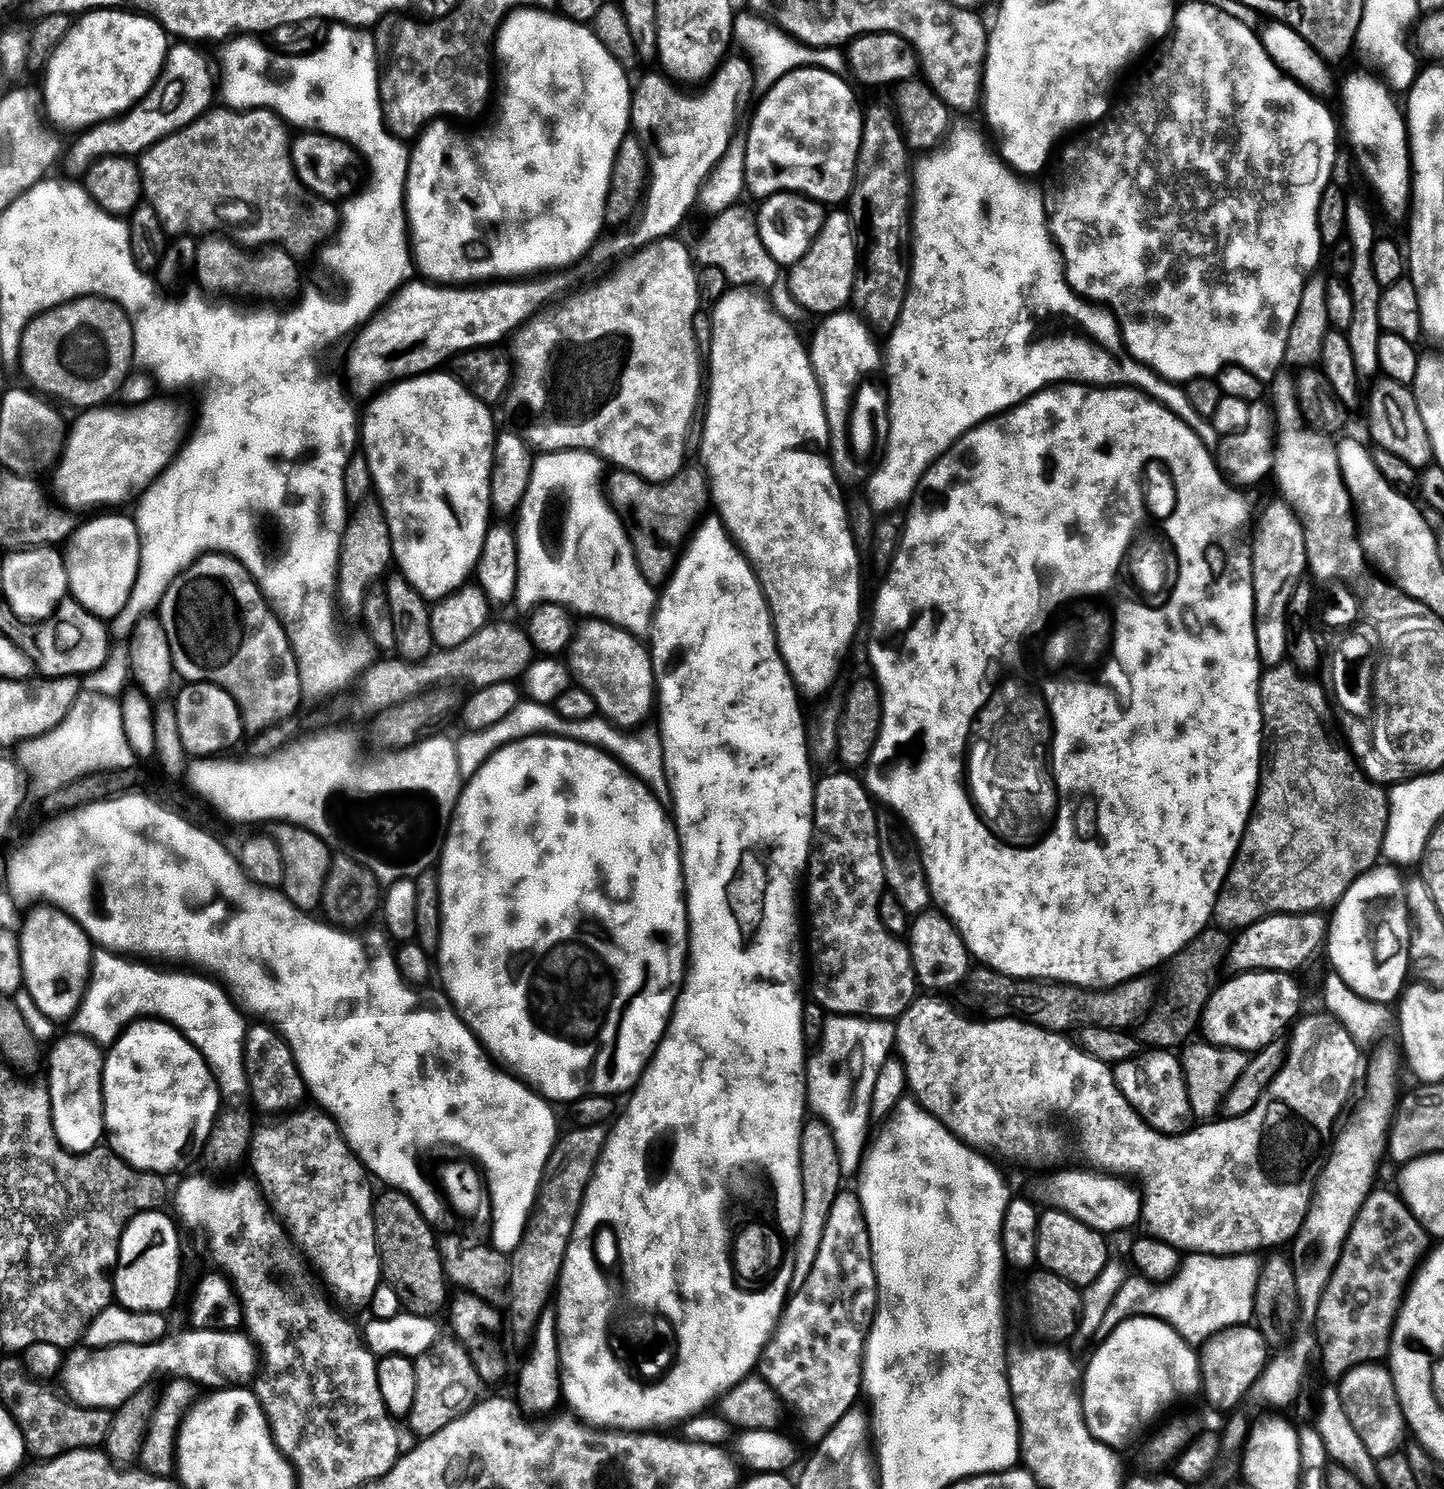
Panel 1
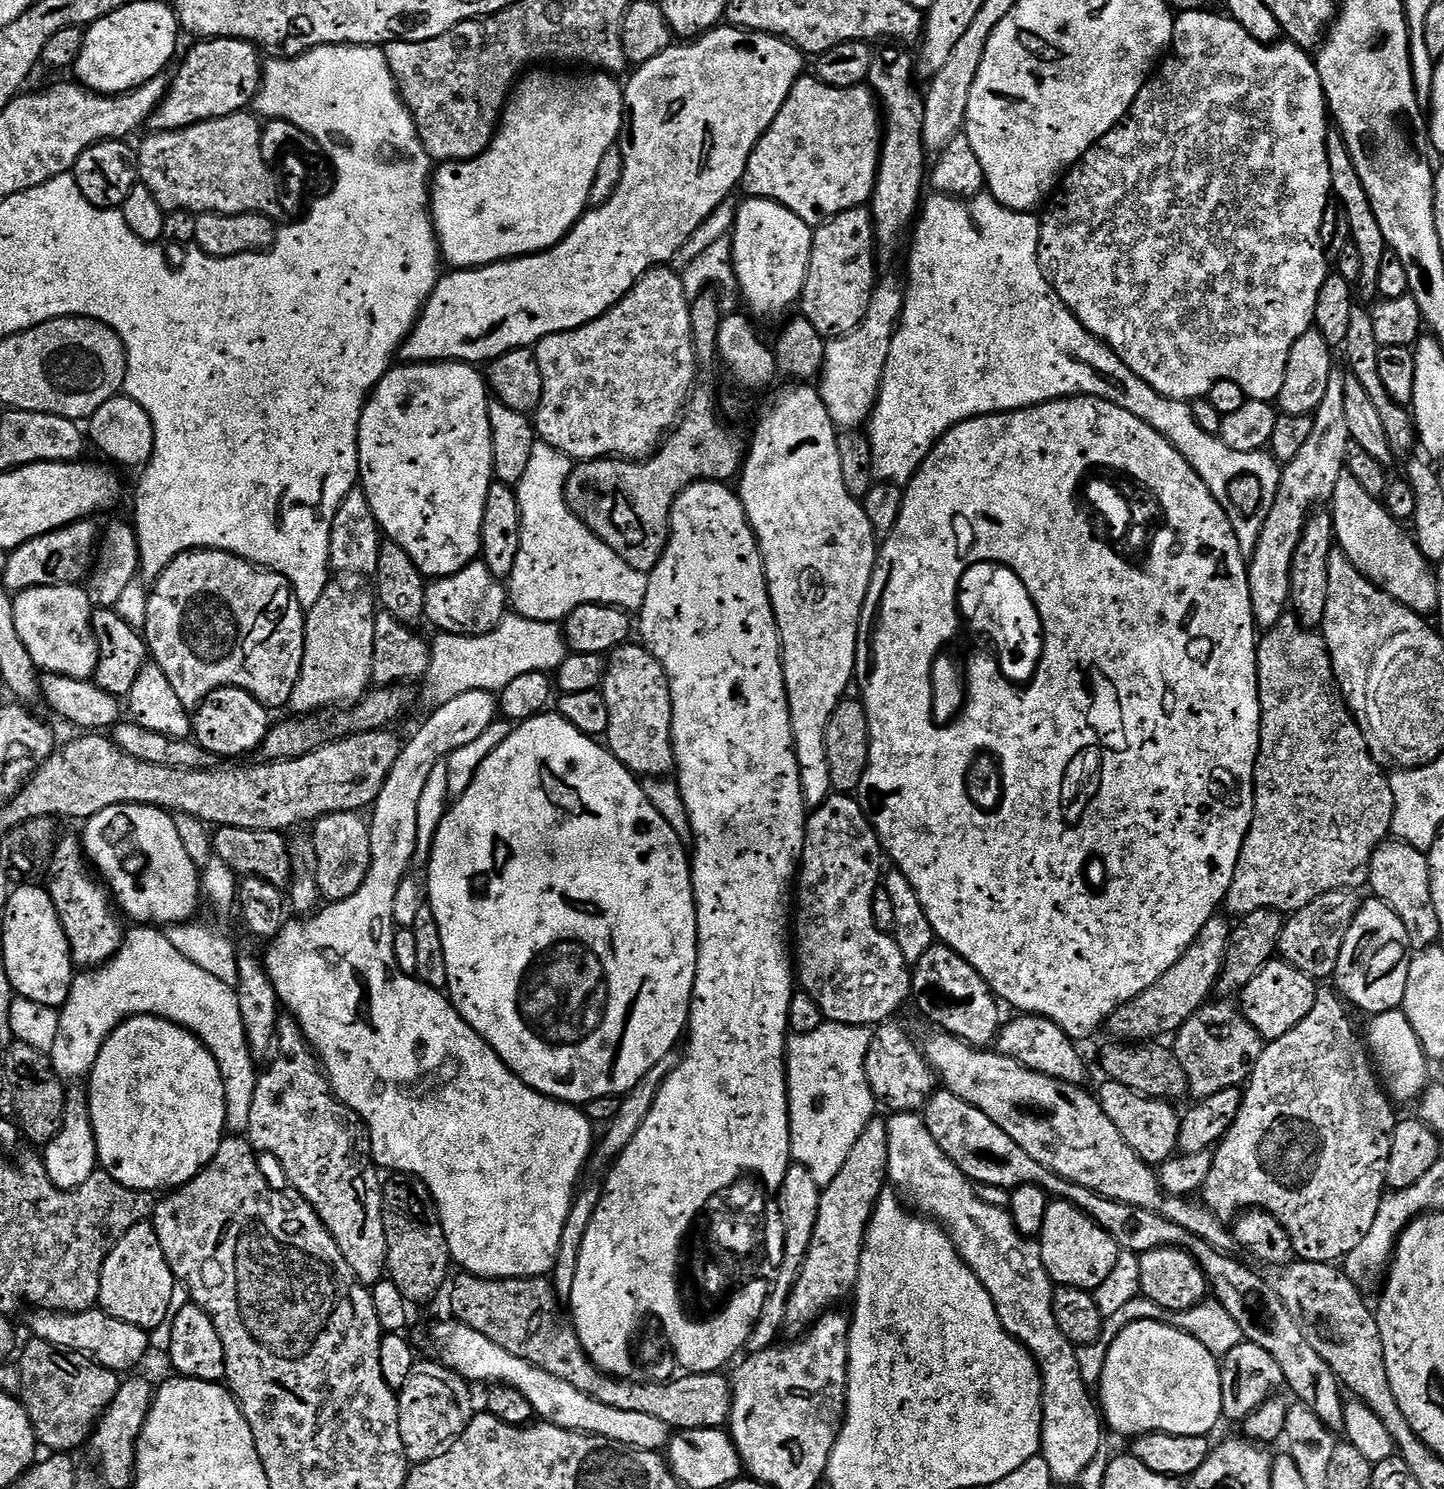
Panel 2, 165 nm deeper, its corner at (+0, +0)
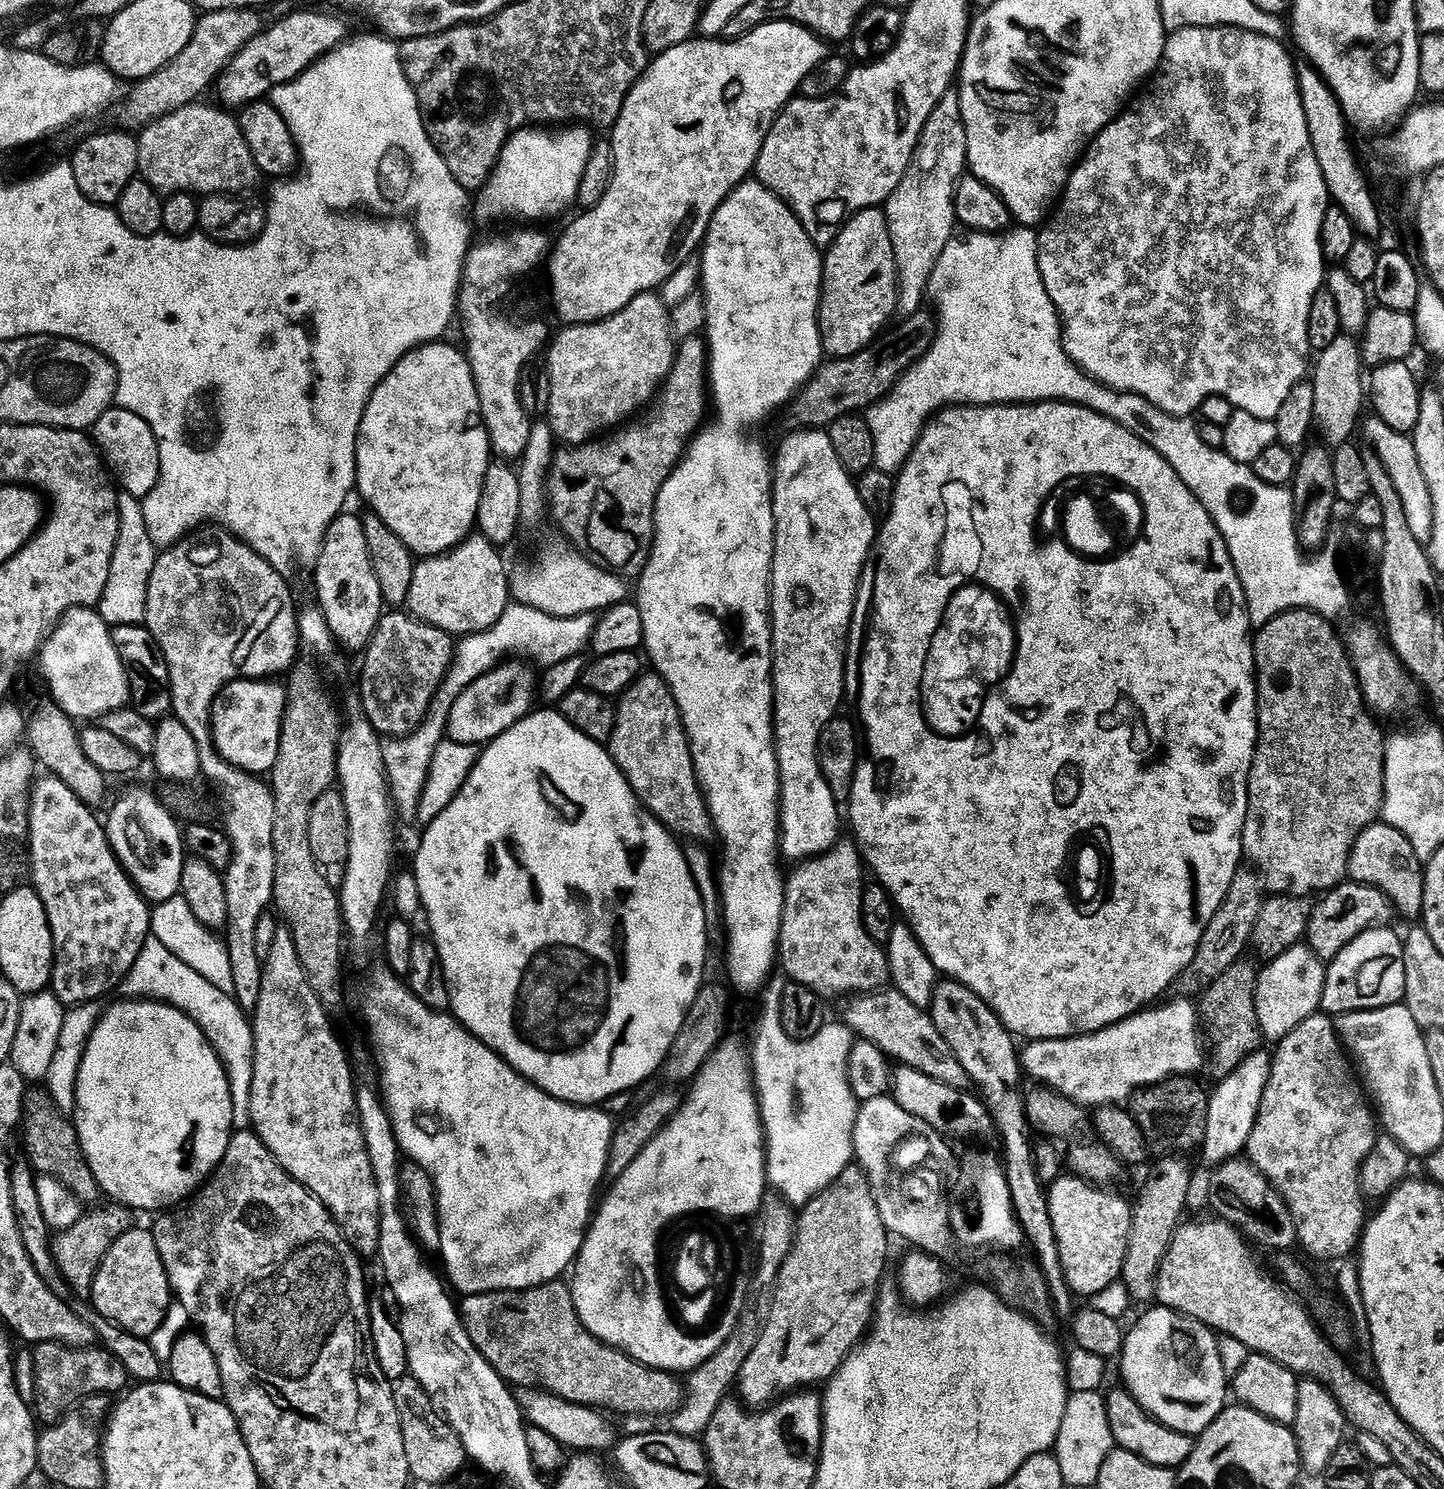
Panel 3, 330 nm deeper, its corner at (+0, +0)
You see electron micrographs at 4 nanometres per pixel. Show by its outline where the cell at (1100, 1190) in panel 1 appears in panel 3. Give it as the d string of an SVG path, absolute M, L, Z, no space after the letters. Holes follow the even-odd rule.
M1267 1050L1258 1051L1250 1058L1246 1058L1242 1066L1238 1066L1231 1074L1223 1077L1216 1089L1211 1089L1206 1122L1208 1133L1202 1145L1202 1153L1204 1152L1205 1158L1209 1160L1209 1165L1215 1166L1239 1157L1247 1149L1248 1140L1260 1117L1264 1092L1272 1078L1273 1063L1274 1056L1271 1051L1269 1053Z

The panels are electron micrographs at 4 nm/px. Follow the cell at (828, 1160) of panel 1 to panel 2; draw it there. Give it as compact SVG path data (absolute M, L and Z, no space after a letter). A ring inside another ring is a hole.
M793 1163L788 1169L784 1186L782 1189L782 1211L784 1213L784 1246L780 1260L780 1273L777 1274L776 1280L771 1285L768 1297L764 1303L762 1314L758 1318L758 1322L754 1326L754 1330L748 1339L747 1351L749 1353L761 1352L767 1348L773 1347L777 1343L776 1340L780 1336L780 1331L785 1331L786 1325L786 1308L790 1302L790 1296L794 1290L800 1271L804 1266L804 1259L807 1258L810 1244L814 1238L814 1230L818 1222L818 1208L820 1206L820 1193L822 1185L814 1182L814 1174L810 1174L810 1170L806 1170L806 1166Z

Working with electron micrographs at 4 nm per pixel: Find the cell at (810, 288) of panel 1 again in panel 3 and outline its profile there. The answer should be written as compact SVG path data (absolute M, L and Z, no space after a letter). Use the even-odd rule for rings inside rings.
M879 207L865 208L856 213L836 235L832 247L823 257L824 286L820 298L820 335L824 338L824 350L829 357L857 356L877 343L880 331L888 319L898 312L898 269L892 236L888 233L888 217Z

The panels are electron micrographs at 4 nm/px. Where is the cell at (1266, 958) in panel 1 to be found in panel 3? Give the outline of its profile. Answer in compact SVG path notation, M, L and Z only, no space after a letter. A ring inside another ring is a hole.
M1345 882L1340 887L1332 889L1321 900L1324 901L1321 904L1317 903L1312 911L1306 944L1325 962L1332 961L1362 933L1377 926L1388 926L1393 923L1391 921L1392 916L1394 917L1392 901L1388 899L1386 893L1372 887L1371 884Z

